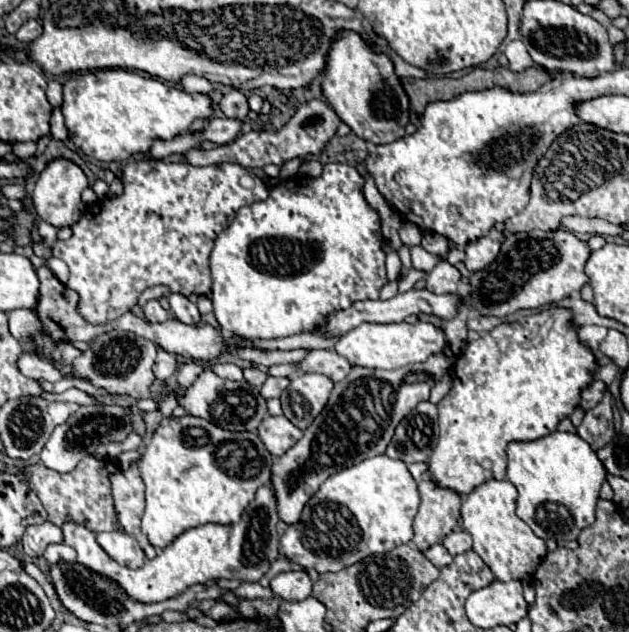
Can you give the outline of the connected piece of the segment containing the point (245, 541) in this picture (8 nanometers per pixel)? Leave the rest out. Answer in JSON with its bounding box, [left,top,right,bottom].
[61,486,279,604]

